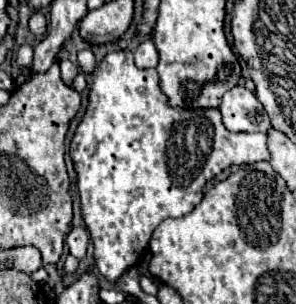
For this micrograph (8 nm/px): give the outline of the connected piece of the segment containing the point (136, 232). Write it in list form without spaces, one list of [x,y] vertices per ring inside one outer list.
[[[113,51],[107,53],[103,57],[103,61],[97,67],[97,73],[93,77],[93,85],[91,85],[91,93],[89,93],[89,105],[87,111],[81,119],[81,123],[77,125],[77,131],[71,139],[71,147],[69,147],[69,155],[75,163],[75,171],[77,171],[77,187],[79,187],[79,197],[81,197],[81,217],[85,221],[85,227],[91,235],[93,241],[93,259],[95,259],[95,271],[101,273],[109,283],[117,283],[119,277],[129,271],[131,267],[137,265],[137,261],[141,259],[141,255],[147,251],[151,235],[155,231],[155,227],[167,219],[167,217],[183,217],[189,211],[193,211],[195,205],[201,203],[203,199],[203,187],[207,181],[215,179],[221,171],[225,171],[231,165],[247,165],[247,163],[257,163],[257,161],[269,161],[269,151],[267,151],[267,135],[263,133],[231,133],[225,129],[223,121],[221,121],[221,111],[219,109],[181,109],[181,107],[171,107],[165,93],[161,93],[161,79],[157,77],[155,69],[137,69],[137,65],[133,63],[133,53],[131,51]]]

